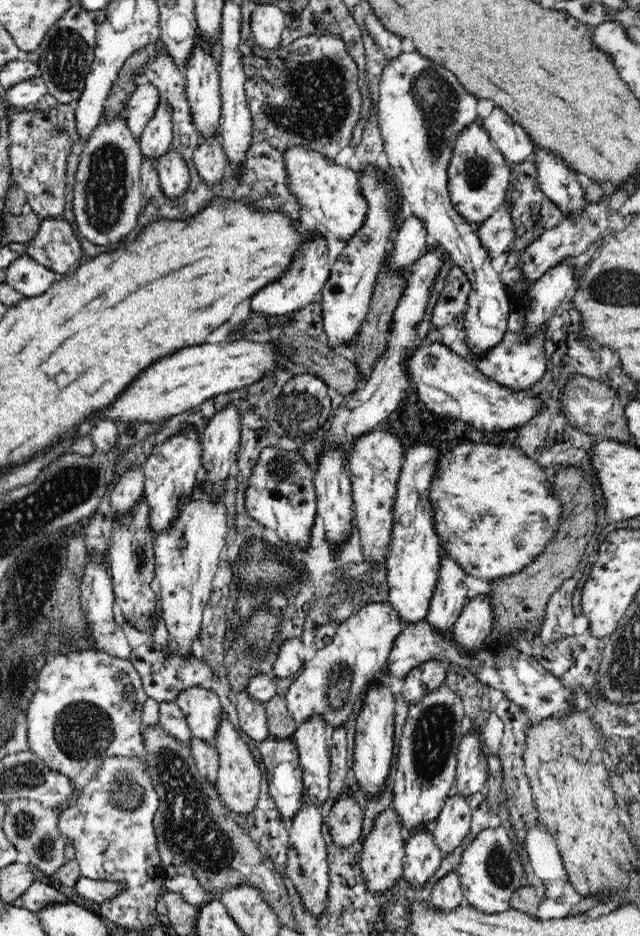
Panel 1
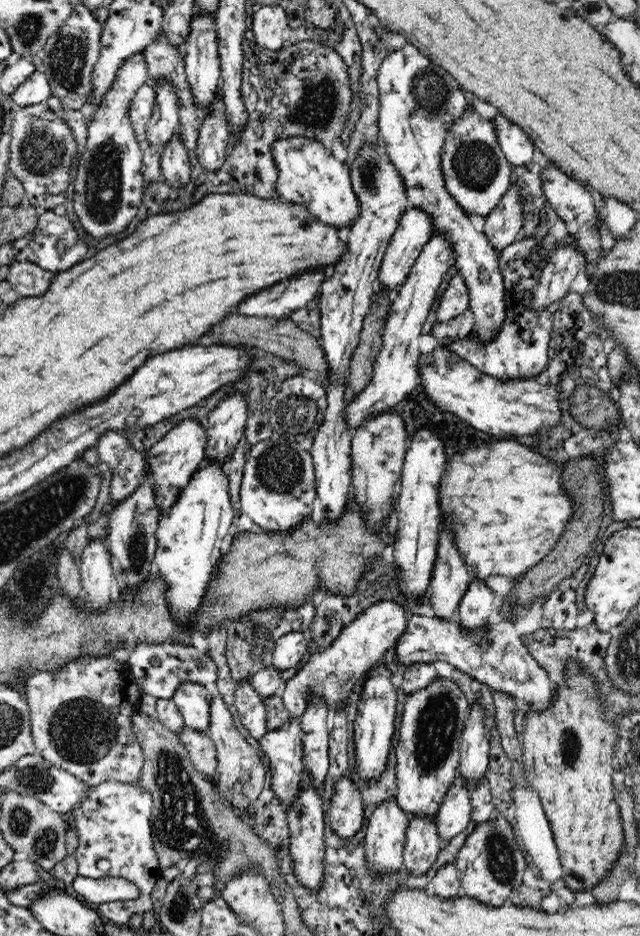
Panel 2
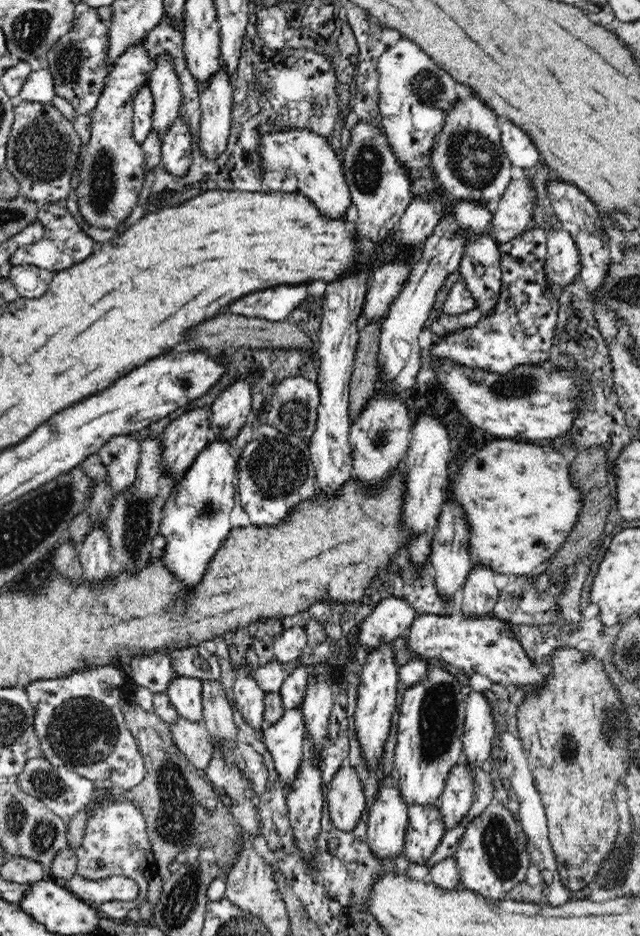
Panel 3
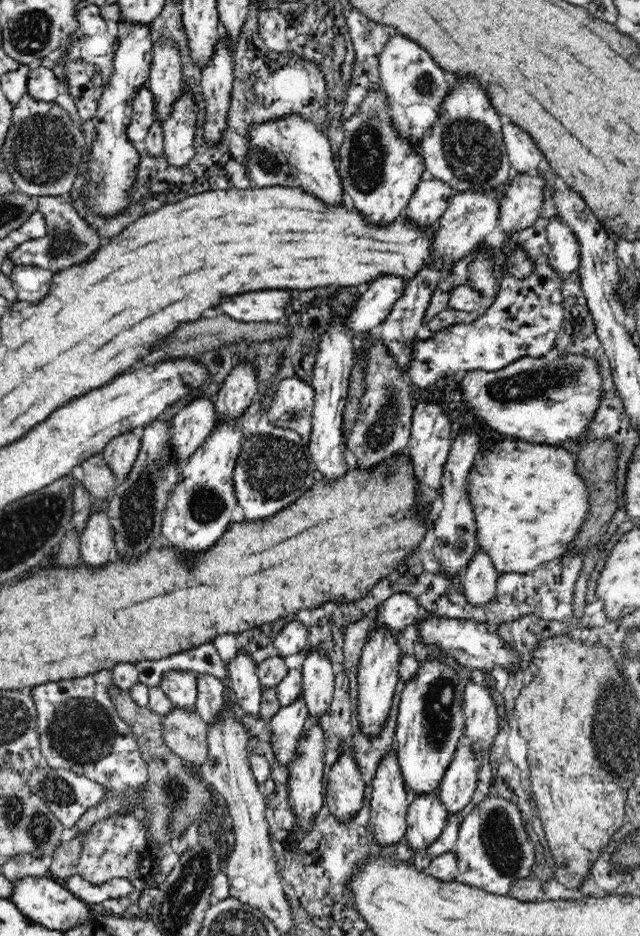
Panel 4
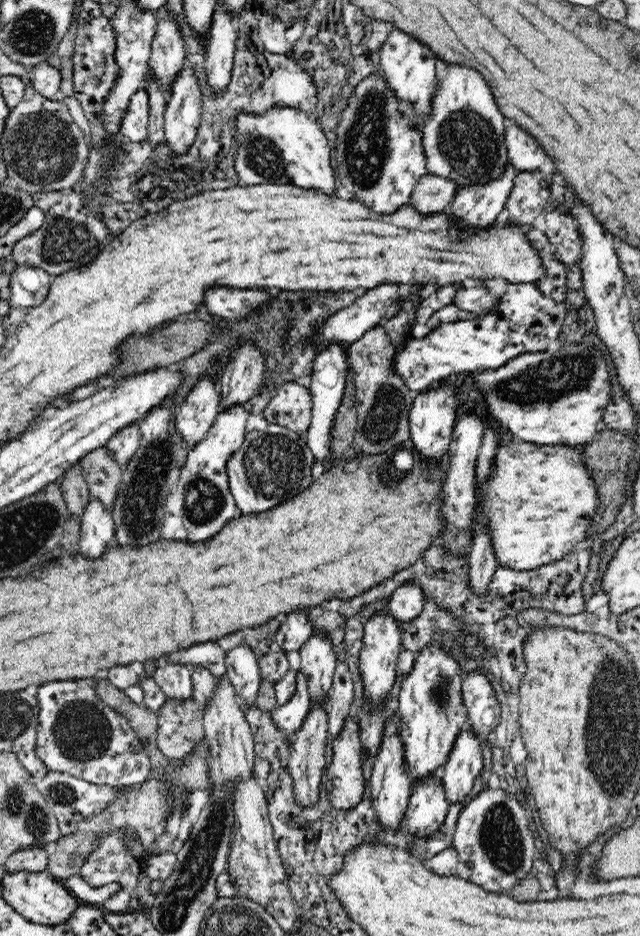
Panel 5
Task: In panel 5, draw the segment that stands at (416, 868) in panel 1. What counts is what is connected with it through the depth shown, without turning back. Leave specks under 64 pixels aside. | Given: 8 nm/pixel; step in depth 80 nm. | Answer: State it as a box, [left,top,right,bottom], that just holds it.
[404,771,450,835]

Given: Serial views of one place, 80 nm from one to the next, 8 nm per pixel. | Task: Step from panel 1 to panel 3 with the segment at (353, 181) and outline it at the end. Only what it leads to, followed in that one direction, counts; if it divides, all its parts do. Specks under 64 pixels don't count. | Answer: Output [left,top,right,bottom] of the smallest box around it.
[257,127,353,218]

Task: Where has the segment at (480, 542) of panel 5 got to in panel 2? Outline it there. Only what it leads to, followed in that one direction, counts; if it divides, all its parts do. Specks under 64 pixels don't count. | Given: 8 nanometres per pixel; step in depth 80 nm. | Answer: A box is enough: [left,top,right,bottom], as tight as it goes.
[459,577,496,635]

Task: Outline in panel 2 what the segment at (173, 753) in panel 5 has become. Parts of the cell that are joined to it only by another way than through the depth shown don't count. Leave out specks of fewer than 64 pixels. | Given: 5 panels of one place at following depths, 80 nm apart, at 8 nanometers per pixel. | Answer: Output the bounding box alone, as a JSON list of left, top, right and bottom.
[177,727,217,779]

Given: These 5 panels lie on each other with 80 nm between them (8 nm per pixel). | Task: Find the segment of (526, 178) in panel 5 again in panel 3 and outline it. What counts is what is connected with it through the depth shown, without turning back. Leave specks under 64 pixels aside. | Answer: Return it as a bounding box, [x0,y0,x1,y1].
[492,178,536,244]

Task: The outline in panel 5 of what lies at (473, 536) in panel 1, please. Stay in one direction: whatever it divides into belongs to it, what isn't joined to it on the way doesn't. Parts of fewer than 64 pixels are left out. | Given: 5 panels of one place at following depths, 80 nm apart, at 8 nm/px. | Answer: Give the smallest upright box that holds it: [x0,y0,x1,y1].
[477,439,598,570]

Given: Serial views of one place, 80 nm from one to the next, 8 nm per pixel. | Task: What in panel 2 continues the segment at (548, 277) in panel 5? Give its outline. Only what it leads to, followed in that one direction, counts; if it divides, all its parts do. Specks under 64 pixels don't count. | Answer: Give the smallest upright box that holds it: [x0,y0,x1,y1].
[448,237,553,379]

